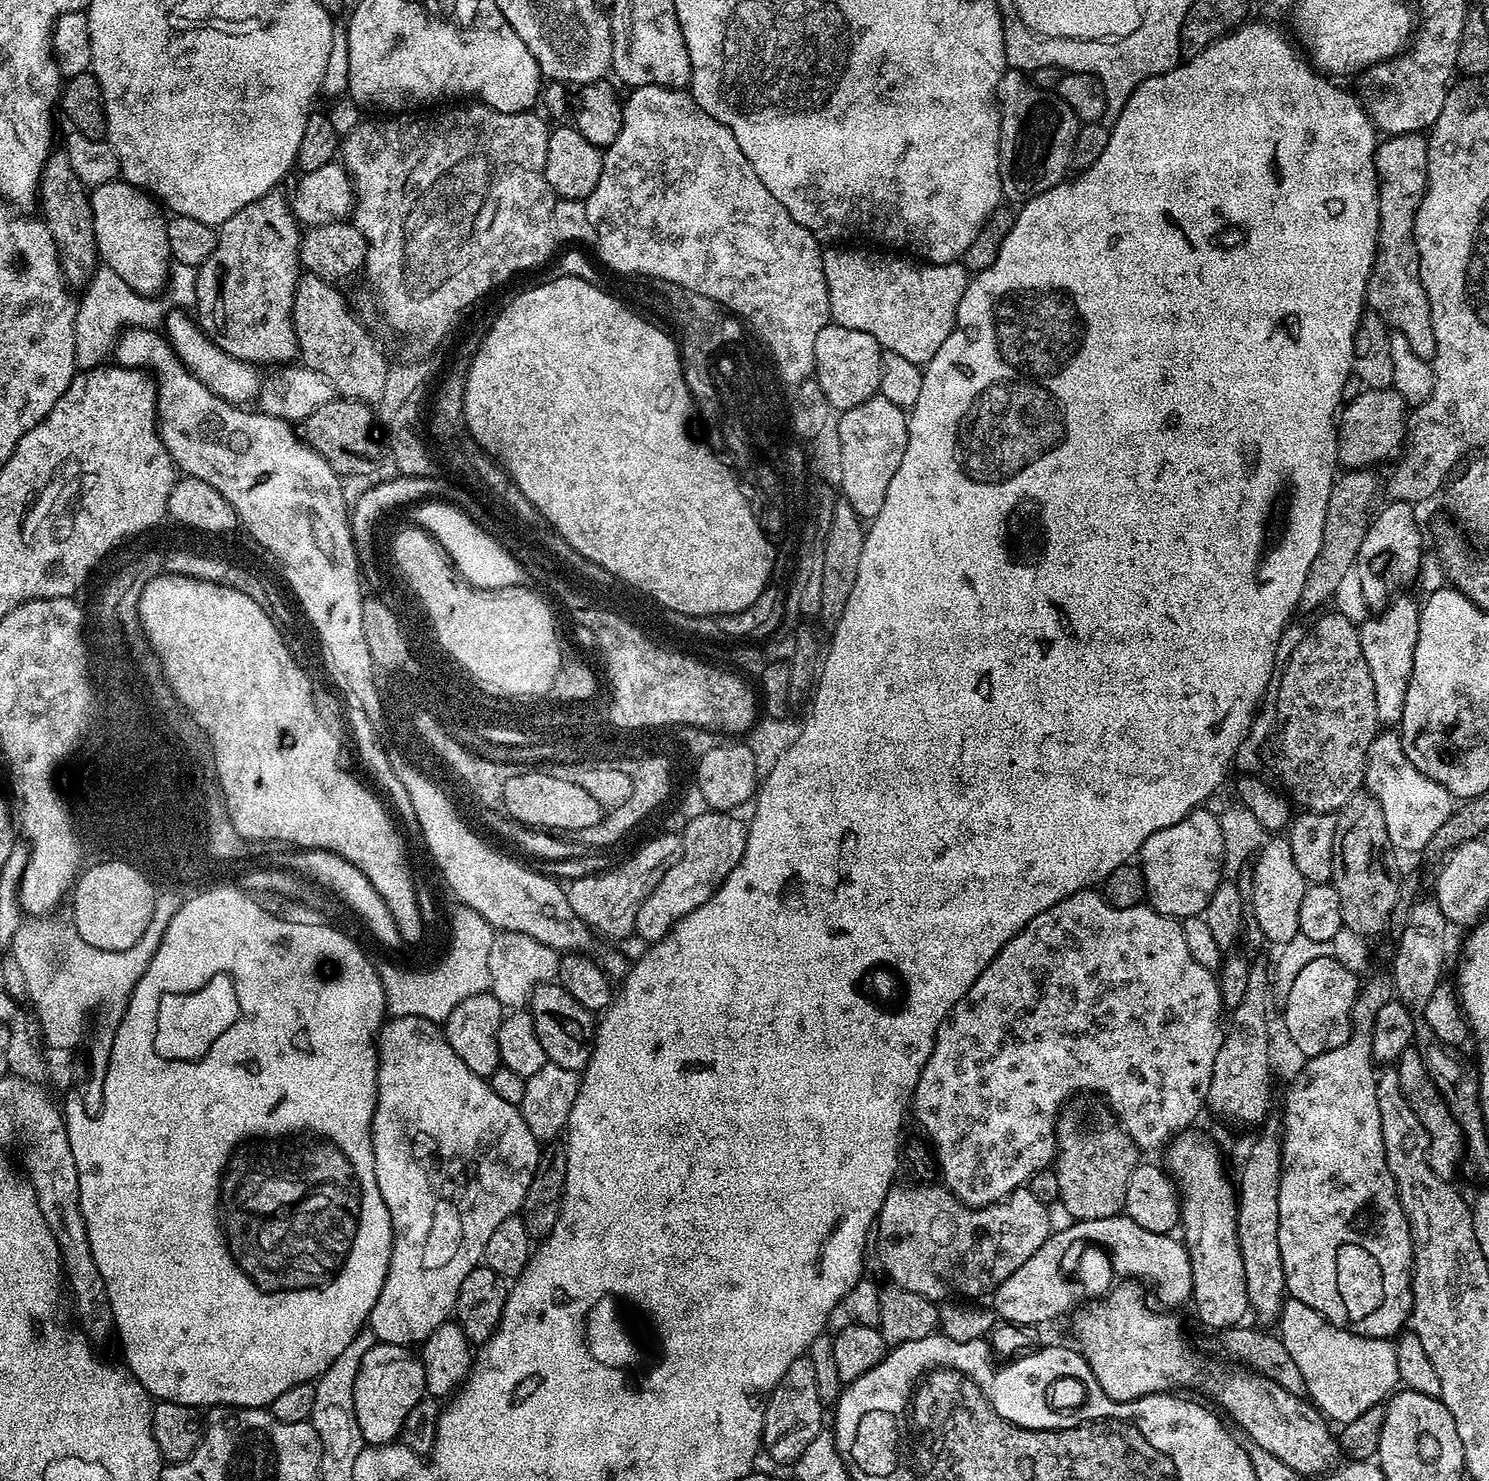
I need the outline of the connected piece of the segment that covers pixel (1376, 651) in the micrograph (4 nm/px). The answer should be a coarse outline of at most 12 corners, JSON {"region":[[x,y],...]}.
{"region":[[1393,599],[1359,625],[1384,726],[1399,725],[1420,604]]}

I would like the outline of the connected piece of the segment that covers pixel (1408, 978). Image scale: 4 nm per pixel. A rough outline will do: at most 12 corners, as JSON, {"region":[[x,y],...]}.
{"region":[[1420,898],[1395,941],[1394,996],[1423,1013],[1442,983],[1448,919]]}

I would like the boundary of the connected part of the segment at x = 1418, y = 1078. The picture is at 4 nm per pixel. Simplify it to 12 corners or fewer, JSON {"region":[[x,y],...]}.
{"region":[[1415,1050],[1402,1094],[1428,1135],[1430,1170],[1451,1181],[1465,1138]]}

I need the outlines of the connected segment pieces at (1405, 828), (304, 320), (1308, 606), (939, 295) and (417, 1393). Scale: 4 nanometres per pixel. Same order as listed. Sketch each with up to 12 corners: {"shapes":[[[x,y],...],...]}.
{"shapes":[[[1399,731],[1372,739],[1363,787],[1393,849],[1423,853],[1446,822],[1440,784]],[[296,283],[303,367],[376,406],[390,360],[335,283]],[[1382,480],[1332,481],[1318,558],[1300,608],[1323,609],[1356,566]],[[828,246],[831,323],[921,366],[954,330],[960,262]],[[377,1342],[354,1382],[365,1445],[391,1445],[425,1396],[411,1347]]]}

